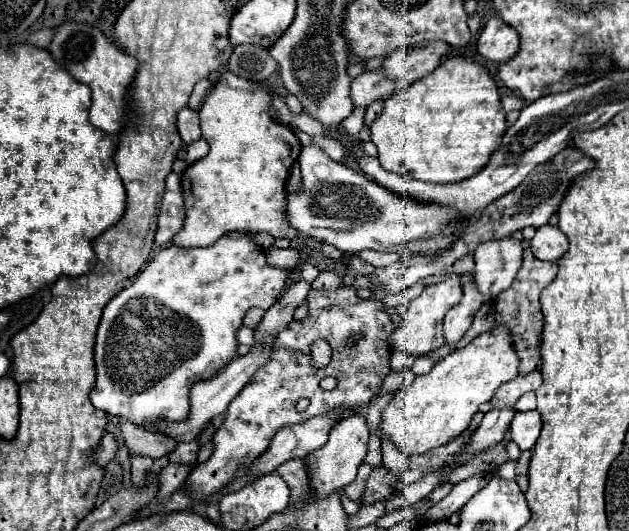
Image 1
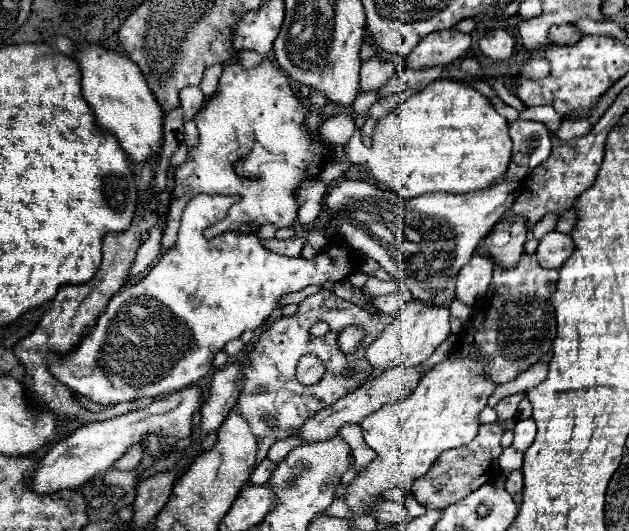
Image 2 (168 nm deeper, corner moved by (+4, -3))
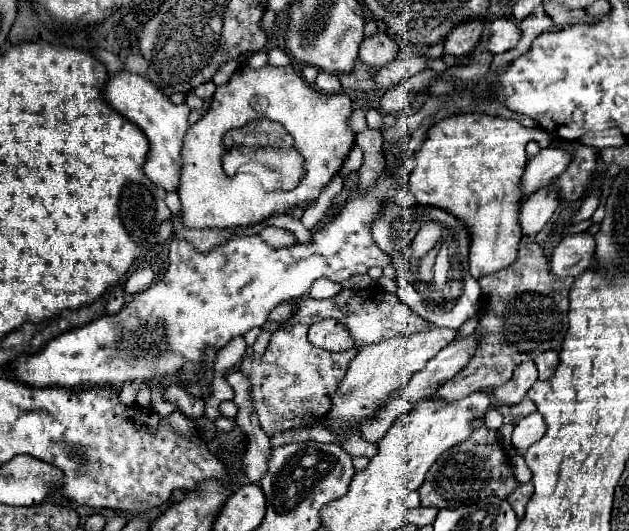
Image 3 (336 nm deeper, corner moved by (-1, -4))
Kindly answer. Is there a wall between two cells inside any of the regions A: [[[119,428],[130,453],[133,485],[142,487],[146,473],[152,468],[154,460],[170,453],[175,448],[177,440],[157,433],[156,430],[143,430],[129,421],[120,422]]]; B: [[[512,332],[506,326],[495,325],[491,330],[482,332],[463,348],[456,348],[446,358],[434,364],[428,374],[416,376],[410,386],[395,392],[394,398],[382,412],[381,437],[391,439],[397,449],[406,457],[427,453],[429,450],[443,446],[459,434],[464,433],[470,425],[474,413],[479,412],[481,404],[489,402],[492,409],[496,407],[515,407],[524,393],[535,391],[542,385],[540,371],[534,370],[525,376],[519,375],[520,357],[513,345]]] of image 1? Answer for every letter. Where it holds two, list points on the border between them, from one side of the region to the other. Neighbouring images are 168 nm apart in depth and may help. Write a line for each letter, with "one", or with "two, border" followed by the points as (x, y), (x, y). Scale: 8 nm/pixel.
A: two, border (130, 454), (135, 452), (155, 458)
B: two, border (519, 375), (505, 381), (489, 401)

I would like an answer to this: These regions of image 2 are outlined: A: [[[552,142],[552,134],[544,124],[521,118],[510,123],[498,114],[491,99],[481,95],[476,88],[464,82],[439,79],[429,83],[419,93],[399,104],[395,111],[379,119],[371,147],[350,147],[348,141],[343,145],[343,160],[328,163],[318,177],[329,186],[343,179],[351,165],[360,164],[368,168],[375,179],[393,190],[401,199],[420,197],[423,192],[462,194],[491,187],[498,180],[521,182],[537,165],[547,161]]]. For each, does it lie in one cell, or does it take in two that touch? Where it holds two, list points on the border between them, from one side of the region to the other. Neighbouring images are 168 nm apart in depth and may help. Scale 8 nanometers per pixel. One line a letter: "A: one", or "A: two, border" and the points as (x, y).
A: two, border (511, 123), (508, 127), (508, 133), (512, 141), (512, 148), (503, 179)

